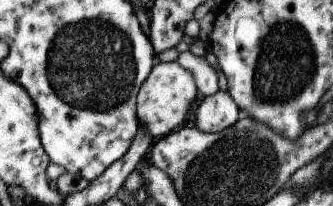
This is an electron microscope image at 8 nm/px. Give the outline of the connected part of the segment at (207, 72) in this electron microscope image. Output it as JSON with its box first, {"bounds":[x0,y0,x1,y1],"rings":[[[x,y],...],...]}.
{"bounds":[177,50,219,96],"rings":[[[187,50],[183,53],[178,53],[177,61],[179,64],[193,74],[195,84],[203,96],[211,96],[219,90],[218,74],[204,57],[195,56],[191,51]]]}

